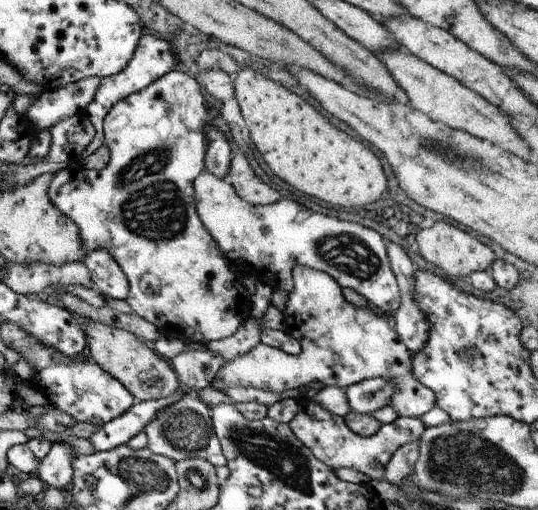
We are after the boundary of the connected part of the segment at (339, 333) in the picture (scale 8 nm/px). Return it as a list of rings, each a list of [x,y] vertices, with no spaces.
[[[294,266],[291,271],[293,277],[292,291],[289,292],[287,304],[282,312],[282,331],[298,341],[301,350],[296,355],[290,355],[279,349],[258,342],[252,349],[242,355],[224,362],[209,383],[215,390],[226,387],[256,388],[270,390],[276,393],[286,392],[292,388],[307,386],[312,382],[320,382],[324,386],[346,386],[368,378],[383,377],[395,385],[388,404],[396,410],[398,416],[419,418],[435,405],[435,397],[430,388],[424,387],[411,372],[412,354],[404,347],[398,335],[393,330],[391,319],[374,310],[370,305],[358,309],[348,303],[339,285],[324,272],[311,270],[304,266]]]

